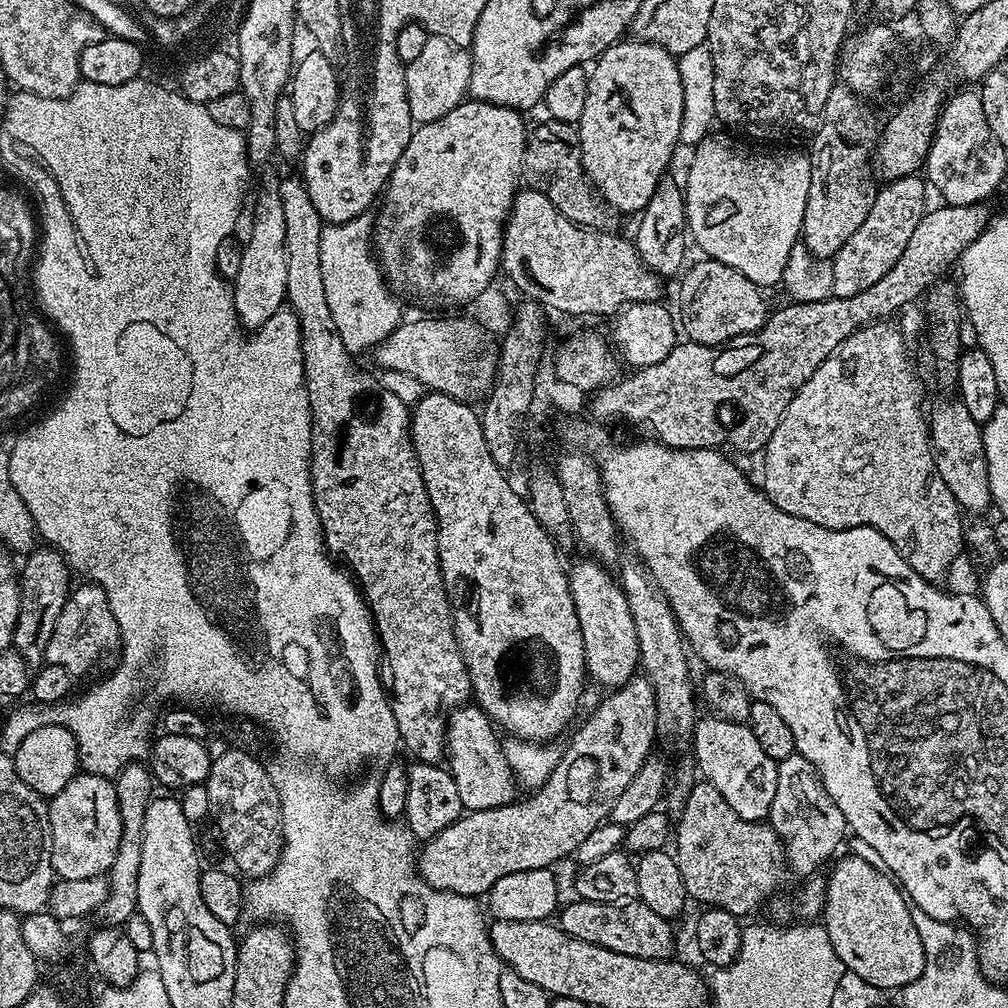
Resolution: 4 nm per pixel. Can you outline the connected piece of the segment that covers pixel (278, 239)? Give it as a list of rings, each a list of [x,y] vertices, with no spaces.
[[[275,179],[265,182],[256,200],[252,229],[248,232],[248,241],[243,241],[240,253],[242,266],[238,266],[236,279],[230,284],[232,305],[236,308],[237,321],[245,329],[255,330],[273,316],[286,300],[286,218],[282,214],[280,185]]]

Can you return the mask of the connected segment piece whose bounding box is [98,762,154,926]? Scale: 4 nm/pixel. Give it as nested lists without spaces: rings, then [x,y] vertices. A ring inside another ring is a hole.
[[[133,762],[114,778],[118,794],[118,814],[122,814],[122,838],[118,842],[118,854],[114,854],[114,862],[108,869],[108,897],[98,909],[103,923],[108,926],[123,925],[130,914],[138,911],[138,866],[142,862],[142,818],[146,814],[146,806],[154,792],[154,777],[143,763]]]

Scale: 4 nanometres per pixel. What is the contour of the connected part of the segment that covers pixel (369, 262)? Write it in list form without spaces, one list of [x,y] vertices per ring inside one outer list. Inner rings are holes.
[[[367,215],[359,216],[348,222],[341,224],[329,224],[321,227],[320,230],[320,258],[322,260],[322,290],[326,290],[326,306],[330,306],[330,315],[334,318],[334,326],[338,326],[338,334],[342,338],[342,342],[347,346],[348,351],[353,354],[359,354],[367,350],[375,349],[376,345],[382,343],[386,337],[402,323],[402,315],[400,316],[400,304],[392,297],[393,289],[390,287],[389,281],[386,279],[385,273],[382,271],[377,257],[374,255],[374,224]]]

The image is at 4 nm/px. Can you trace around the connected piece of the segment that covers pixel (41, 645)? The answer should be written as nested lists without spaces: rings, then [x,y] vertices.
[[[42,544],[34,548],[25,557],[25,564],[20,570],[20,600],[18,622],[12,635],[12,645],[16,652],[22,654],[29,669],[43,667],[45,650],[53,634],[54,625],[62,612],[62,607],[68,601],[68,593],[72,588],[70,582],[71,567],[58,548]]]

